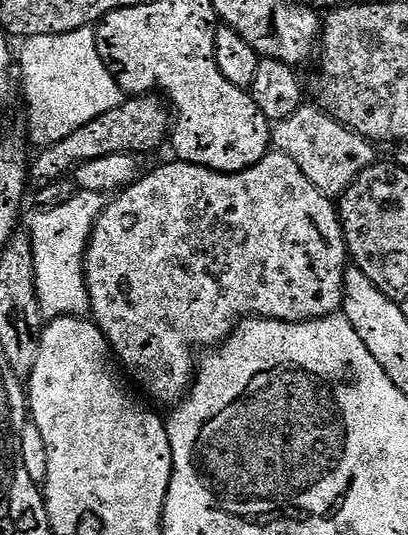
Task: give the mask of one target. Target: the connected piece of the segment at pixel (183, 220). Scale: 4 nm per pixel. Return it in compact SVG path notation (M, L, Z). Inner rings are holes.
M267 152L252 168L235 174L221 174L191 162L173 160L155 168L151 174L143 173L131 182L117 196L111 197L102 207L102 215L90 234L90 245L86 247L86 290L90 293L90 305L93 321L110 341L113 353L126 365L126 370L155 398L167 408L181 403L194 385L196 357L194 350L201 346L213 348L226 341L239 322L251 317L278 318L281 322L309 322L316 318L337 315L344 306L346 288L346 270L318 270L314 262L322 258L318 250L329 244L330 238L321 234L322 221L326 213L331 213L332 202L321 190L315 188L312 180L304 176L300 164L286 154Z

